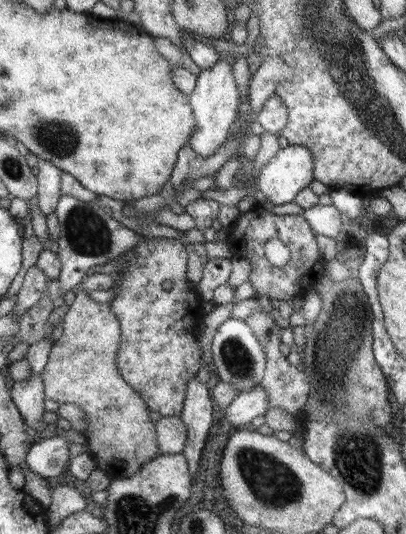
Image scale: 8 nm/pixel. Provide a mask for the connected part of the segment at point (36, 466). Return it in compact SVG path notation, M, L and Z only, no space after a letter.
M46 436L33 443L27 453L27 466L42 477L59 476L68 468L69 440L63 436Z

